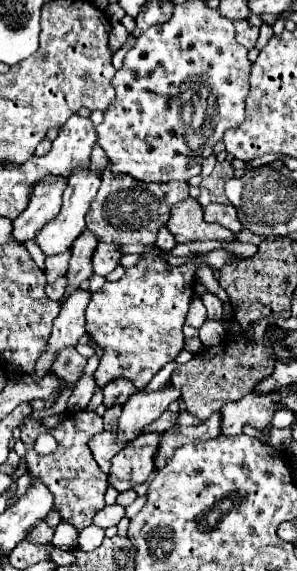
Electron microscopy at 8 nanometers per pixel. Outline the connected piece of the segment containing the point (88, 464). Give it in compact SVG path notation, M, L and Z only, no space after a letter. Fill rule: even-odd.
M92 411L68 413L68 417L58 427L46 427L40 421L34 421L34 419L24 419L20 423L22 441L28 447L26 461L28 461L28 473L32 477L30 483L34 483L36 479L44 479L44 485L54 495L54 509L60 513L60 519L74 525L78 531L92 525L94 515L106 505L104 495L106 495L106 489L108 489L108 481L106 481L104 471L100 471L98 463L94 461L94 457L88 449L88 439L92 435L100 433L102 429L104 429L102 417L92 413ZM40 433L50 433L56 439L58 449L54 453L38 455L34 451L34 441Z

